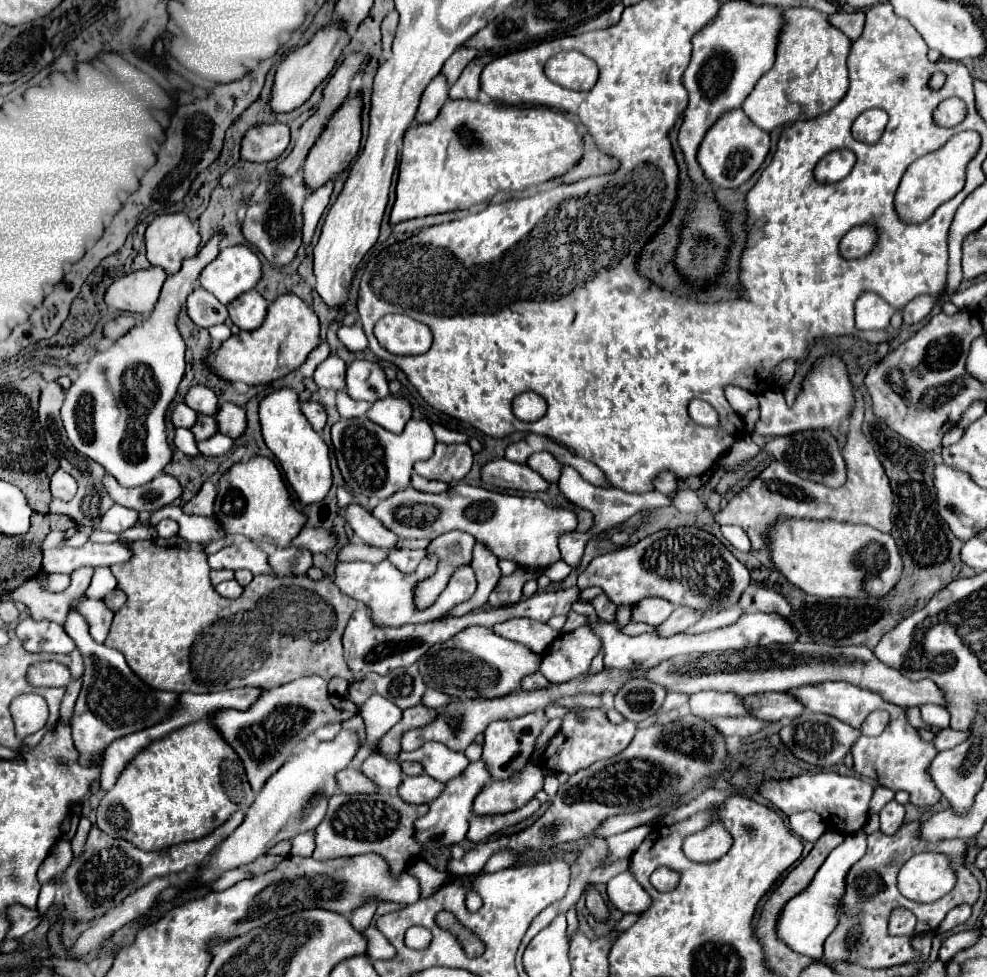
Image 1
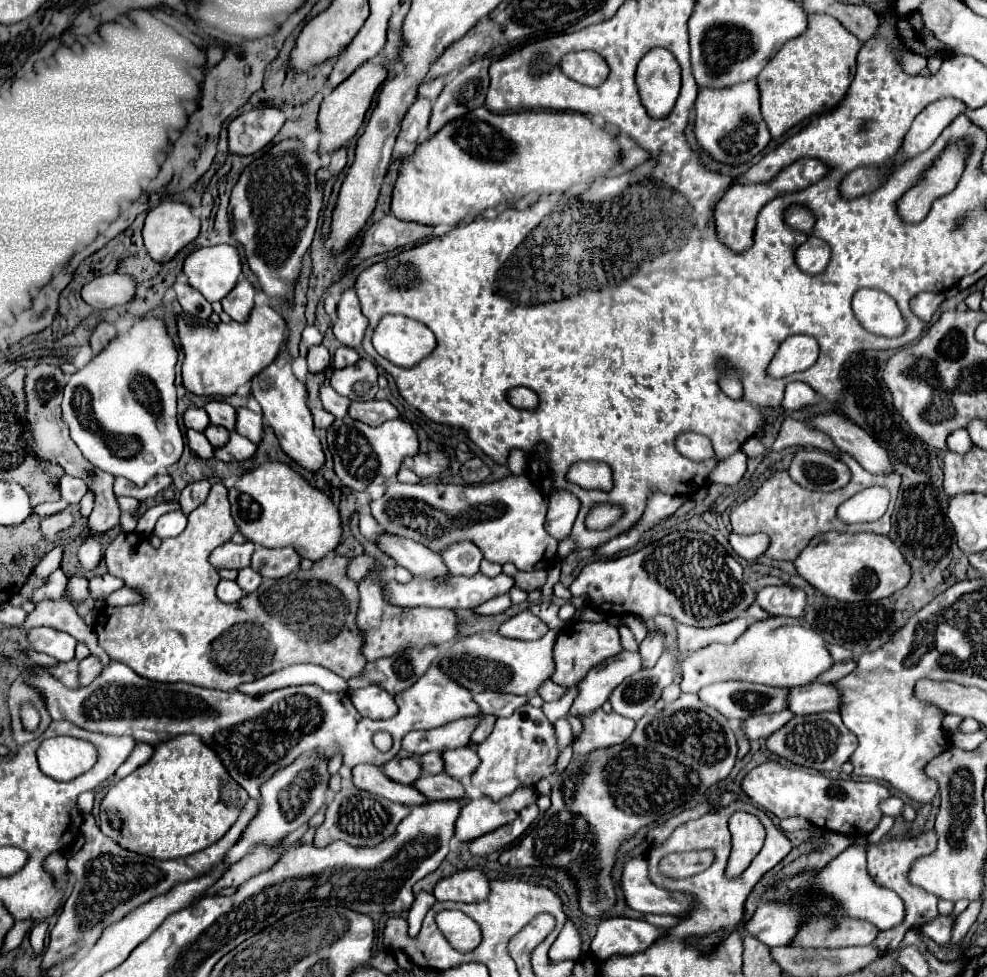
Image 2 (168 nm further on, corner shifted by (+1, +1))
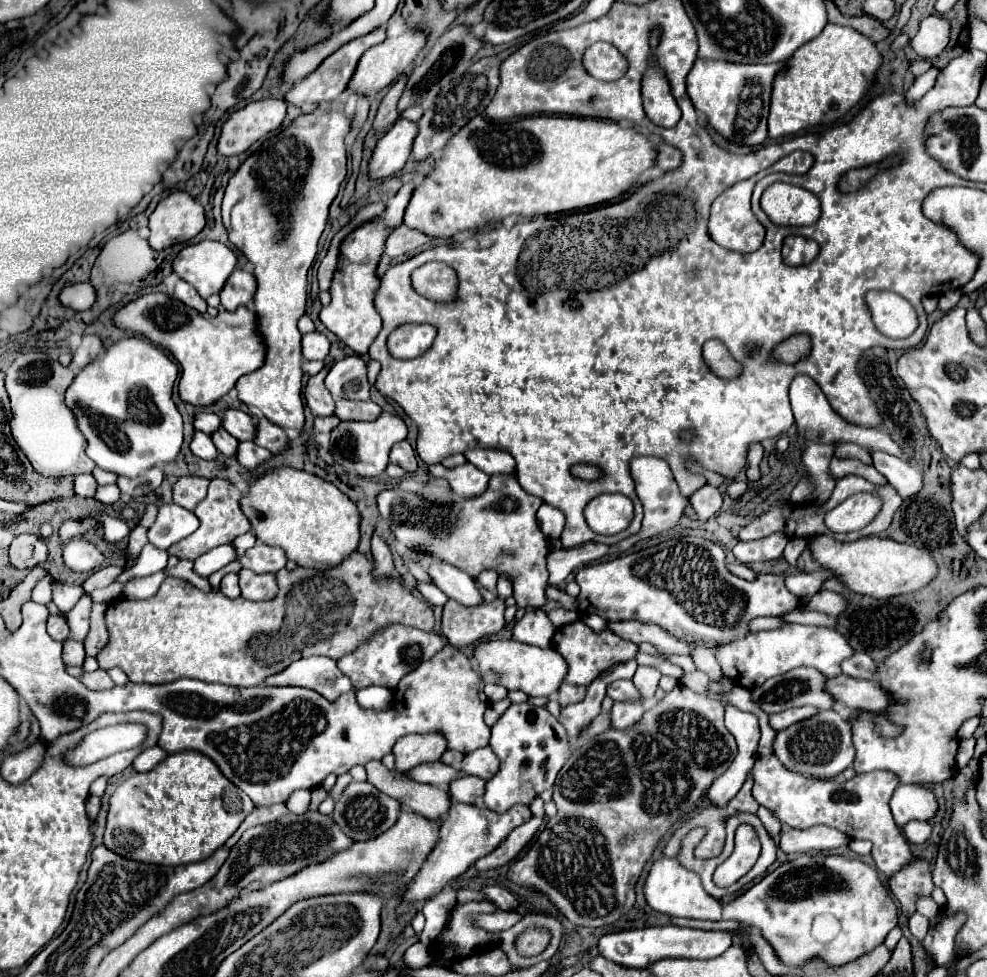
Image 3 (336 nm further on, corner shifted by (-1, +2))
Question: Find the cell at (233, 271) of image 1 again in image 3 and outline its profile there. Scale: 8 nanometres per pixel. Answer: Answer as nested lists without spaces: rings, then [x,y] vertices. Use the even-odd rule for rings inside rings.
[[[221,242],[185,246],[173,260],[173,272],[197,288],[203,298],[219,294],[237,266],[237,256]]]

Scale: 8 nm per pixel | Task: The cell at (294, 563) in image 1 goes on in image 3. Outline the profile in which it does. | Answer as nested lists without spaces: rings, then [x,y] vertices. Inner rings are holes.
[[[257,540],[257,544],[253,548],[249,548],[239,558],[239,562],[243,564],[243,568],[249,568],[257,574],[275,574],[281,568],[285,568],[287,556],[281,548],[273,548],[273,546],[267,546]]]

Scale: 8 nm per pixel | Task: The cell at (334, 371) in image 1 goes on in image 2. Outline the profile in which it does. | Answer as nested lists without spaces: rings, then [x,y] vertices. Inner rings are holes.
[[[315,345],[307,353],[307,365],[311,373],[321,373],[329,367],[329,351],[325,345]]]

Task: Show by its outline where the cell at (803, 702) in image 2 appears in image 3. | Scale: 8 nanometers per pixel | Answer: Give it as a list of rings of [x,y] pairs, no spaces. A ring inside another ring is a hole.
[[[845,674],[829,678],[825,692],[837,702],[853,710],[883,710],[889,704],[889,696],[875,686],[873,680],[857,680]]]

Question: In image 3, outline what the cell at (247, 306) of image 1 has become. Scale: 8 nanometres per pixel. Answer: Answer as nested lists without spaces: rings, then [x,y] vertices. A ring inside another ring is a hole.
[[[235,270],[235,274],[229,276],[225,290],[221,292],[221,304],[225,306],[225,310],[233,312],[239,306],[251,304],[253,296],[255,296],[255,276],[249,270]]]

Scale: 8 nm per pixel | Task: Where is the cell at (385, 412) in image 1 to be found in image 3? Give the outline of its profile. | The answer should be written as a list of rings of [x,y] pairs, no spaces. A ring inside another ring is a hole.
[[[337,400],[337,410],[335,416],[341,420],[367,420],[371,422],[373,418],[379,418],[383,408],[371,400],[367,402],[355,402],[355,400]]]

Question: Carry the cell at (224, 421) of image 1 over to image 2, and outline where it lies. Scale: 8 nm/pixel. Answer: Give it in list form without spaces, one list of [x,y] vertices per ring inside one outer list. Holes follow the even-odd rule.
[[[239,407],[237,409],[237,433],[247,437],[249,441],[253,443],[261,443],[263,439],[263,417],[245,409],[245,407]]]

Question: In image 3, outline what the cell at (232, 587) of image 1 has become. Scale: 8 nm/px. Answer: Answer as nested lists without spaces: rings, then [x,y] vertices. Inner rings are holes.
[[[227,574],[227,576],[221,580],[219,590],[221,590],[225,596],[229,596],[229,598],[237,598],[237,596],[241,596],[239,582],[237,582],[237,574]]]

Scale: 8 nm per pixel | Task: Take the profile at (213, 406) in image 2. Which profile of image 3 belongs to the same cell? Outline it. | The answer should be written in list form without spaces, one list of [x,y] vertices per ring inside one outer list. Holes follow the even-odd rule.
[[[229,408],[223,412],[221,426],[237,440],[253,440],[253,418],[243,410]]]

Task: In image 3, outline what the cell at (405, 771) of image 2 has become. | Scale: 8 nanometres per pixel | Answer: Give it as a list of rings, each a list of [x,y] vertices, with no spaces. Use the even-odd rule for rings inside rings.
[[[429,762],[429,764],[421,764],[411,768],[409,772],[405,772],[411,780],[415,782],[425,782],[425,784],[437,784],[437,786],[447,786],[451,782],[451,778],[457,776],[457,770],[453,766],[445,766],[443,762]]]

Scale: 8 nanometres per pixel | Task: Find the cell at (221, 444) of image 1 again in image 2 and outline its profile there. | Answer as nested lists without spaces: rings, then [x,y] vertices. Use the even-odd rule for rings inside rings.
[[[233,431],[229,443],[221,449],[215,449],[215,457],[221,461],[245,461],[245,459],[251,459],[255,451],[257,451],[255,443],[251,443],[249,439],[243,439],[243,435]]]

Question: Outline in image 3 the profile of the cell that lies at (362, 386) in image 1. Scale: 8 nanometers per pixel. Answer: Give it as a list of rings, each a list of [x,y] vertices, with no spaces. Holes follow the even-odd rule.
[[[359,354],[345,356],[329,370],[325,386],[335,400],[369,400],[371,384],[367,380],[367,360]]]

